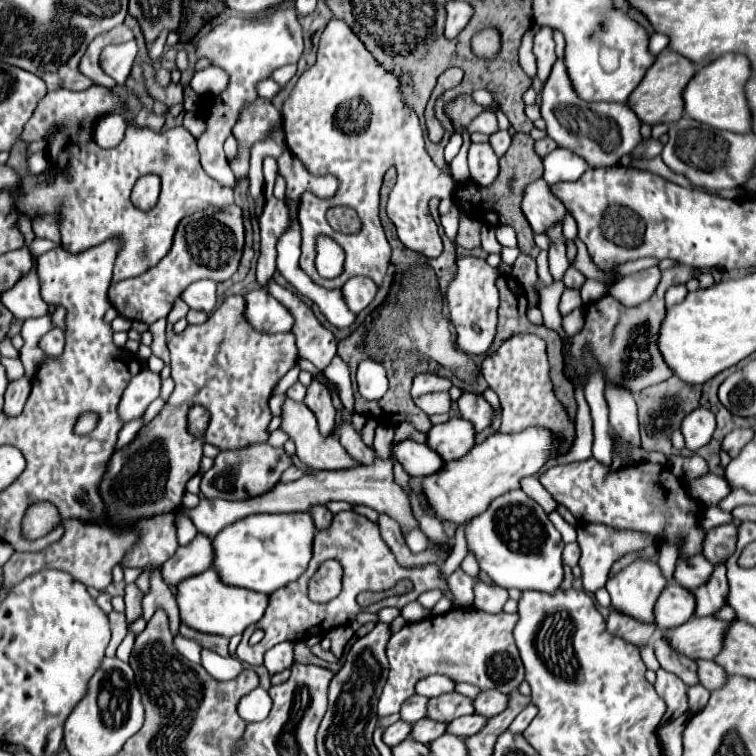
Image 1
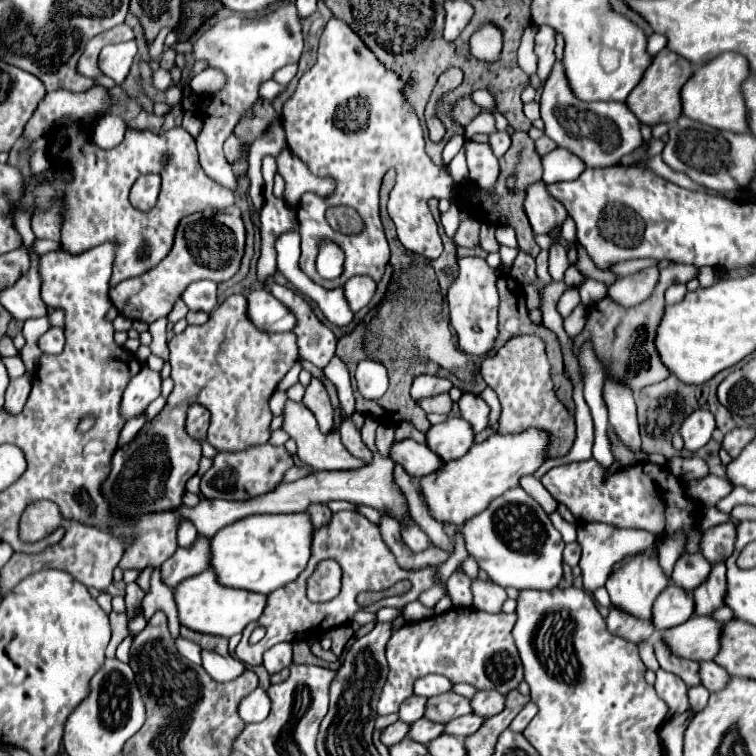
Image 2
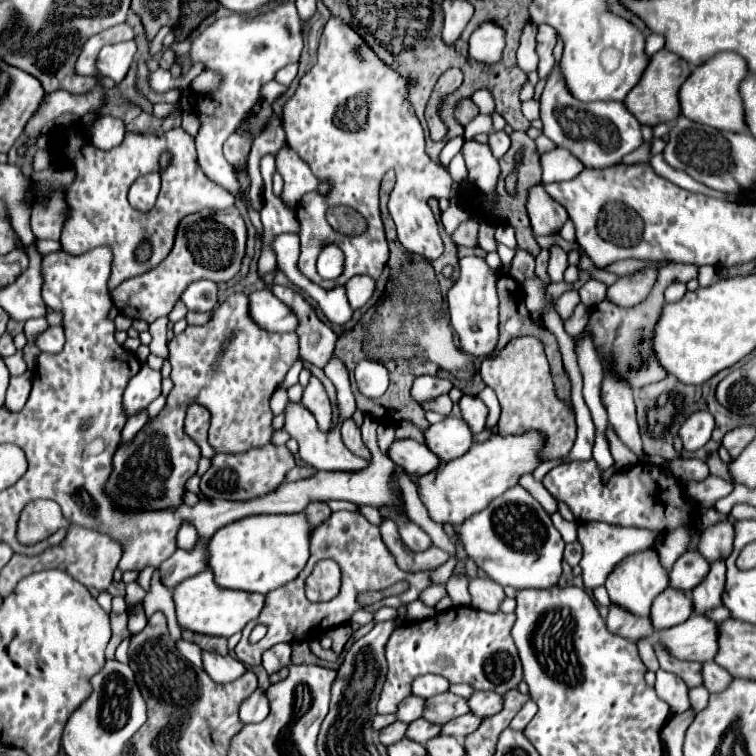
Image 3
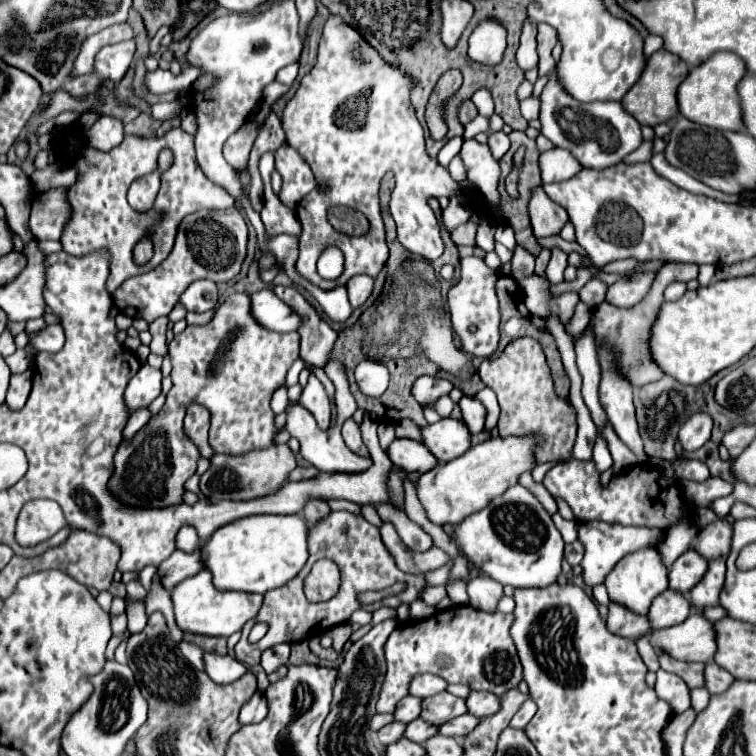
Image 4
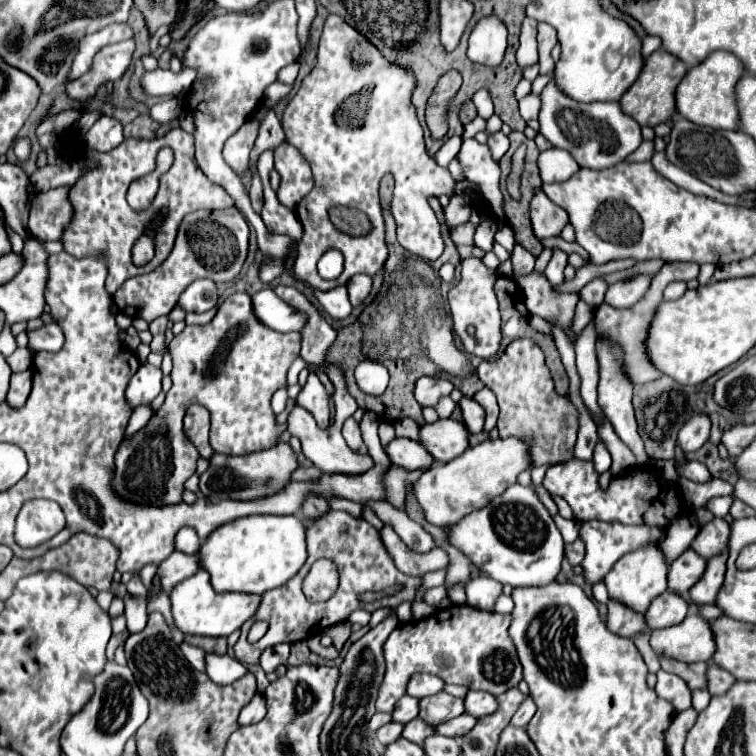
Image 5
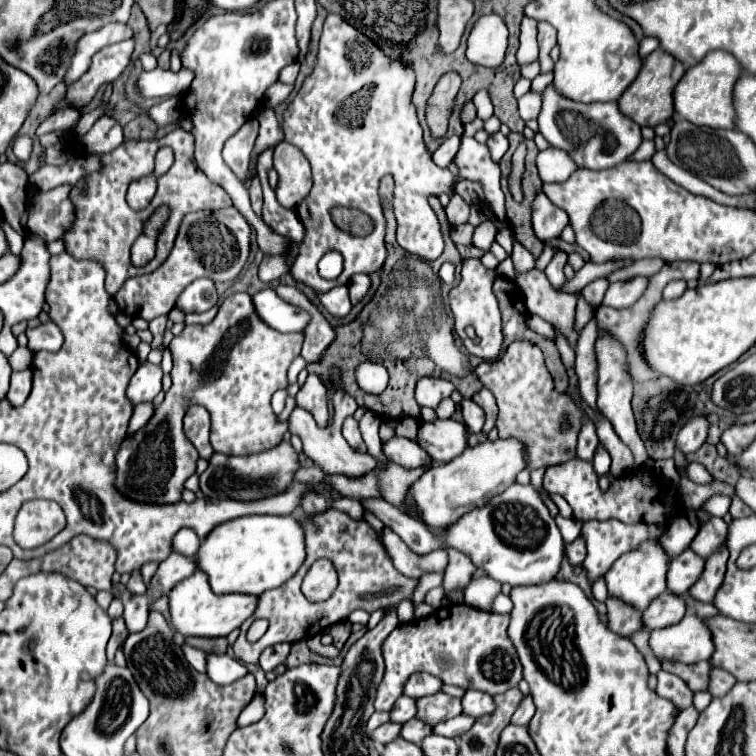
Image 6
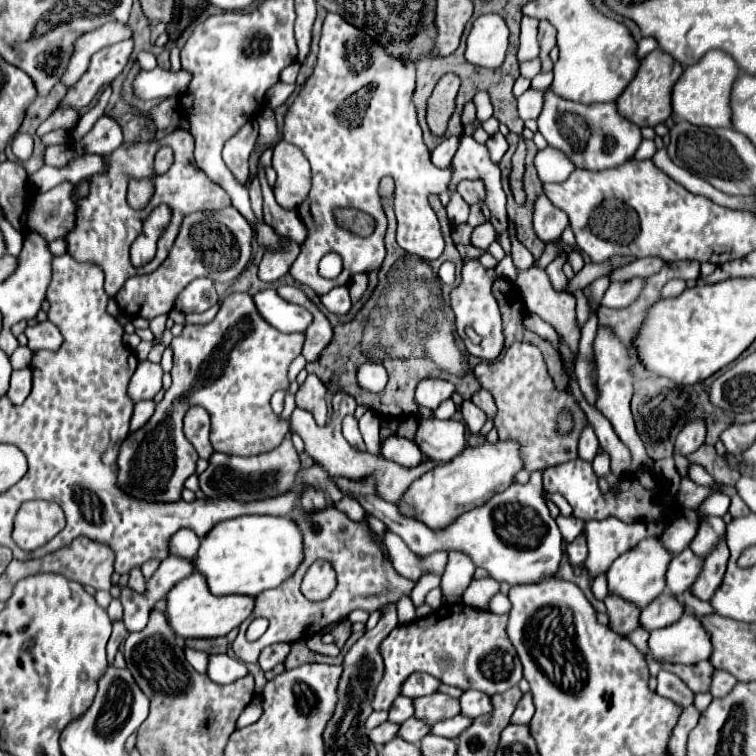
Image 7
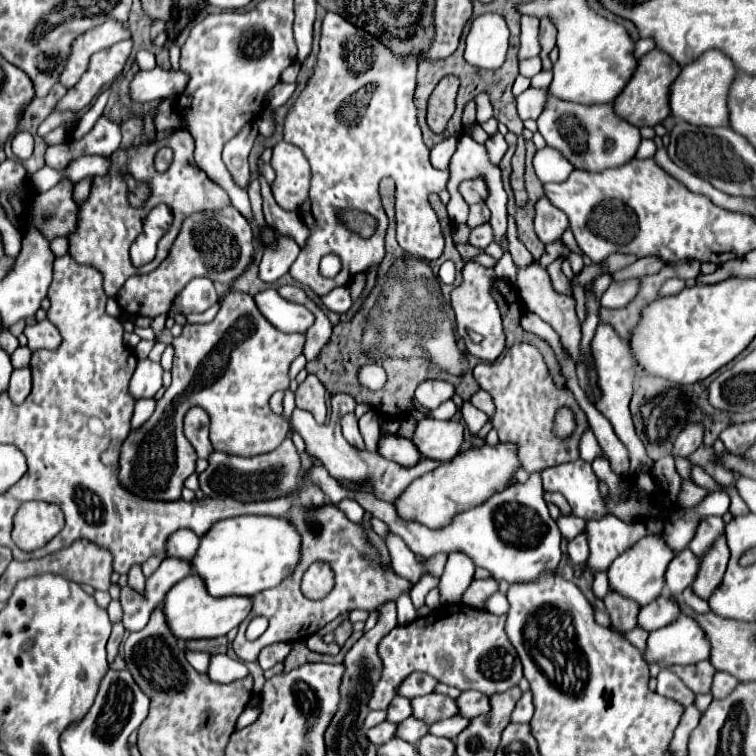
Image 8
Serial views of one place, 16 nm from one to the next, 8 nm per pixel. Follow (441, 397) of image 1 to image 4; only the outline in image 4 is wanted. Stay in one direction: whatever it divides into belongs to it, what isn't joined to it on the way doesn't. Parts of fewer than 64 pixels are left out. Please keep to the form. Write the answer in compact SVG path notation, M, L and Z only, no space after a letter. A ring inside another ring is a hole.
M442 396L436 404L434 404L434 410L442 416L442 418L446 418L446 416L450 416L450 412L452 412L452 408L454 408L454 402L450 400L450 396Z

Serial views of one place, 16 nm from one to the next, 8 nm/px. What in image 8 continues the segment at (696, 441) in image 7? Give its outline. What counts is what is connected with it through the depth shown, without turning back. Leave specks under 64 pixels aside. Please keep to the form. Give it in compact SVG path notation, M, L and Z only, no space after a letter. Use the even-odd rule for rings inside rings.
M690 424L676 438L674 448L672 448L672 458L676 458L676 456L688 458L700 444L702 444L702 428L700 428L700 424Z

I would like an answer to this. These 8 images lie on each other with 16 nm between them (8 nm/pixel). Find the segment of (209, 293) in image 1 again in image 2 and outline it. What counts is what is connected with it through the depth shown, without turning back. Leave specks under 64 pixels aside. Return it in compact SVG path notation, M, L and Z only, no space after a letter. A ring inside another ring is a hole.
M198 280L192 282L184 294L182 294L184 304L190 310L198 310L198 312L212 312L216 306L216 282L212 280Z

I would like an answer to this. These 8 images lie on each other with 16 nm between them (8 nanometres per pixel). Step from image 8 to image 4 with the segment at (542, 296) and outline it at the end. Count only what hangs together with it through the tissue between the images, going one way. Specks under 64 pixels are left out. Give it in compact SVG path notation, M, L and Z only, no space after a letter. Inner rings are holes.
M536 272L532 276L526 276L518 280L520 288L524 290L524 304L530 310L530 314L536 314L540 318L556 316L562 326L566 326L574 314L574 308L580 300L577 292L566 292L560 296L554 296L550 292L550 282Z

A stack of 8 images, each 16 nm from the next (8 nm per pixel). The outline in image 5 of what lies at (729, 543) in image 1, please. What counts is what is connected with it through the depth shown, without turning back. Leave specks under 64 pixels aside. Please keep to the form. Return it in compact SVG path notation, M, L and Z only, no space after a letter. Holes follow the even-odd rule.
M714 518L706 526L700 528L690 548L702 558L708 558L708 556L728 550L728 536L730 536L728 522L724 522L722 518Z

